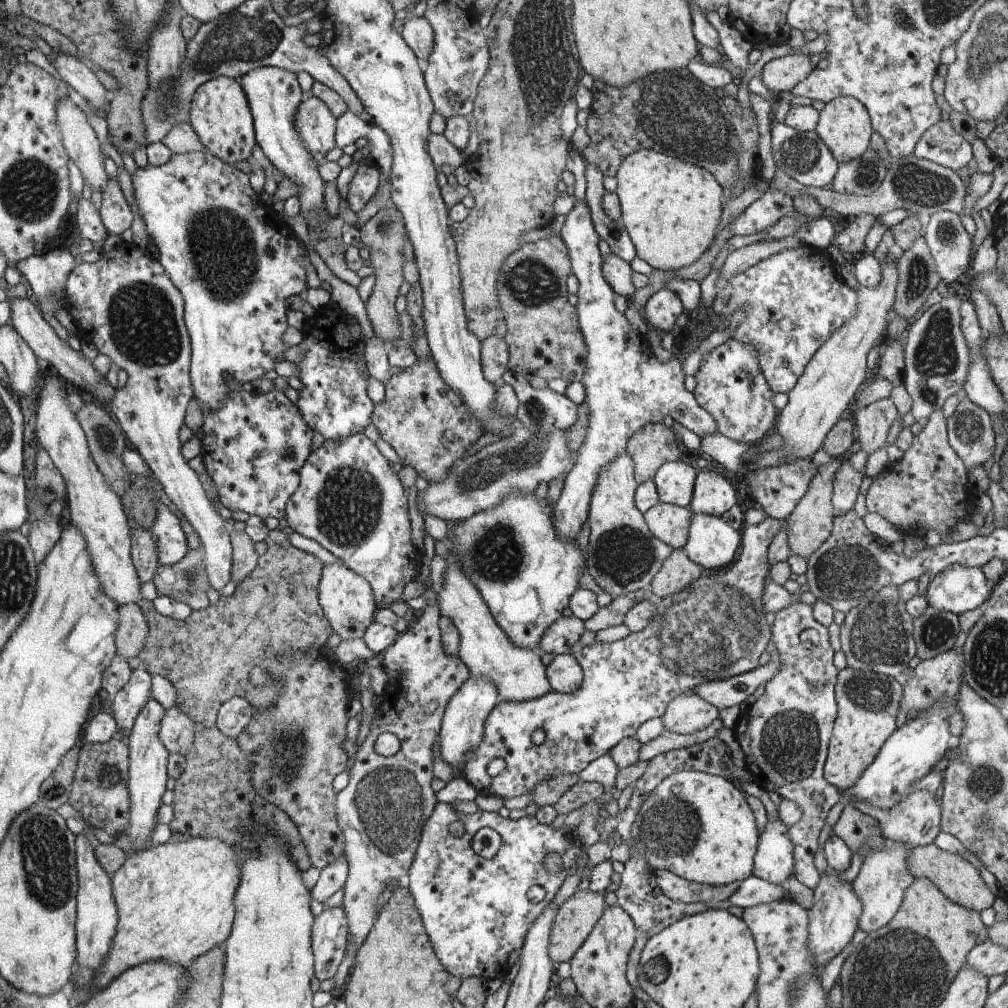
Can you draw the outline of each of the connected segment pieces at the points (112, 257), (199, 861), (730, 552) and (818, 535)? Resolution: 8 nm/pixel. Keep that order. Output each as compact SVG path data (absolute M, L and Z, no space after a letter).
M122 243L110 252L102 251L97 262L76 265L68 276L65 294L66 307L77 327L77 337L92 344L99 355L108 356L112 364L116 364L118 371L127 373L127 384L114 393L110 413L118 419L129 445L138 450L146 460L146 465L150 466L152 476L163 489L168 504L173 505L194 528L203 549L203 566L207 580L216 591L222 590L230 582L230 536L224 530L224 520L214 510L201 478L198 478L198 474L184 460L180 450L183 444L178 440L178 432L184 424L186 406L192 398L193 386L188 376L188 368L192 365L192 342L188 338L189 330L184 326L185 318L182 318L185 300L182 299L181 292L173 286L168 272L149 251L144 252Z
M195 837L190 841L168 842L128 854L125 864L112 876L113 894L119 910L119 924L110 954L95 976L94 992L108 987L126 970L149 961L169 961L188 966L194 960L224 945L234 930L237 917L235 897L241 880L241 863L251 856L248 849L230 846L215 837Z
M694 513L689 539L683 550L694 563L702 566L705 572L710 572L729 566L736 558L740 546L741 532L734 531L722 517Z
M833 459L829 464L818 468L807 492L793 509L790 517L784 522L789 536L791 554L799 555L807 560L831 536L834 523L832 507L833 479L840 466L841 464Z

